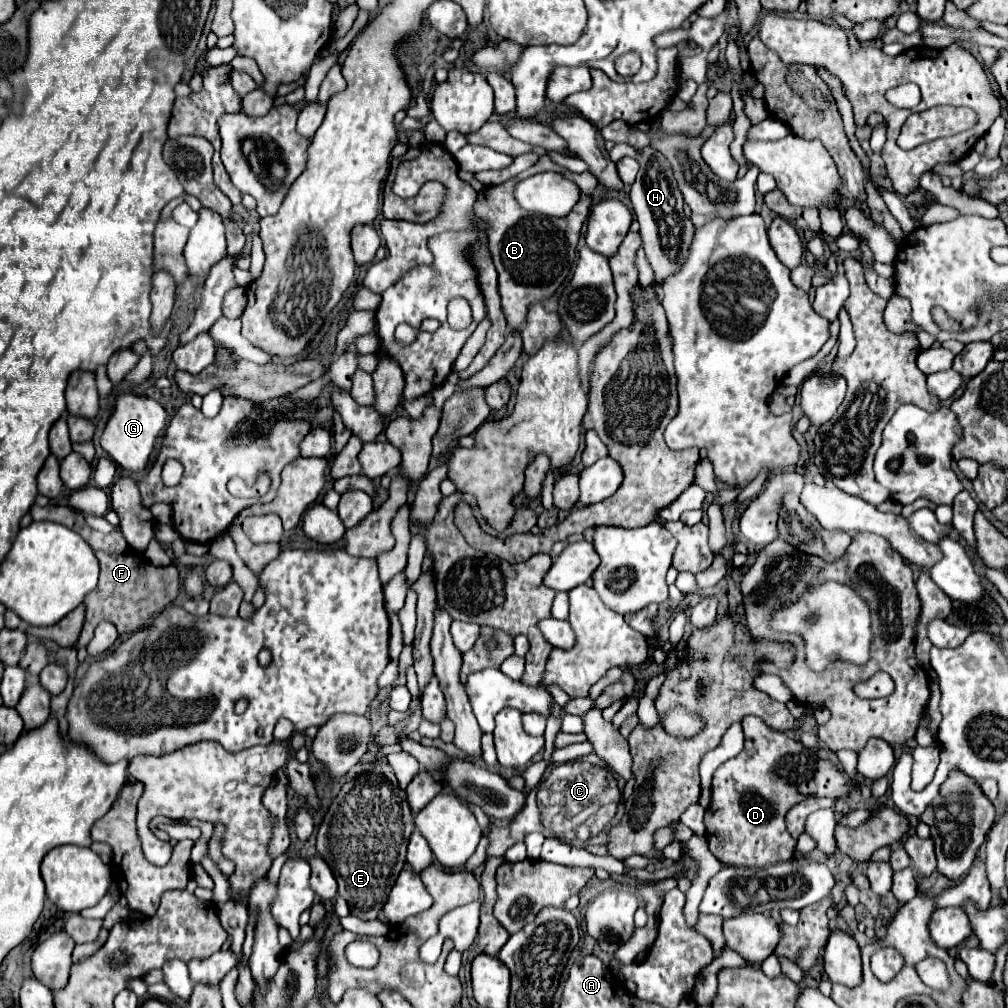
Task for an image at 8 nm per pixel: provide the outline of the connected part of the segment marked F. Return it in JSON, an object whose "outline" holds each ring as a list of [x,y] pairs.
{"outline":[[[33,506],[31,508],[31,516],[33,520],[51,520],[51,522],[59,522],[67,528],[71,528],[73,532],[77,532],[79,536],[83,536],[83,540],[87,540],[87,544],[93,548],[99,564],[101,564],[101,576],[99,576],[99,584],[97,588],[85,596],[83,604],[87,606],[87,618],[85,618],[85,626],[83,632],[79,636],[79,644],[87,646],[93,630],[99,622],[109,620],[117,626],[119,634],[131,634],[137,632],[141,628],[147,626],[147,622],[153,618],[153,614],[163,612],[179,594],[179,586],[181,586],[181,578],[175,566],[153,566],[143,554],[129,550],[123,534],[119,530],[111,532],[111,534],[103,534],[97,530],[91,530],[85,520],[83,514],[75,508],[69,506]]]}

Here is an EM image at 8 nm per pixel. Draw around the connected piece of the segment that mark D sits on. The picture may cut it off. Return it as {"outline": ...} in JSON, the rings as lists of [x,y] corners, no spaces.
{"outline":[[[757,716],[743,718],[745,750],[727,760],[713,776],[711,804],[705,812],[709,850],[729,866],[769,866],[789,862],[797,840],[787,832],[787,812],[811,796],[849,798],[851,780],[843,770],[789,738],[769,728]]]}

